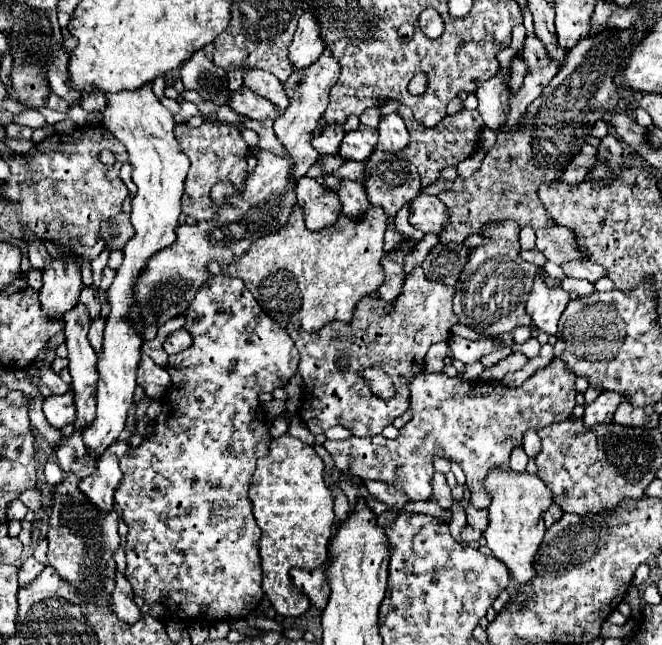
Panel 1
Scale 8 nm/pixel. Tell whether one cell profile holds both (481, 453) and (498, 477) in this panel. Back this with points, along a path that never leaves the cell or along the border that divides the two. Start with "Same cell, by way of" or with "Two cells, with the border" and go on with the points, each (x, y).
Two cells, with the border (489, 509), (491, 496), (484, 488), (484, 480), (488, 472), (496, 466), (510, 469)

